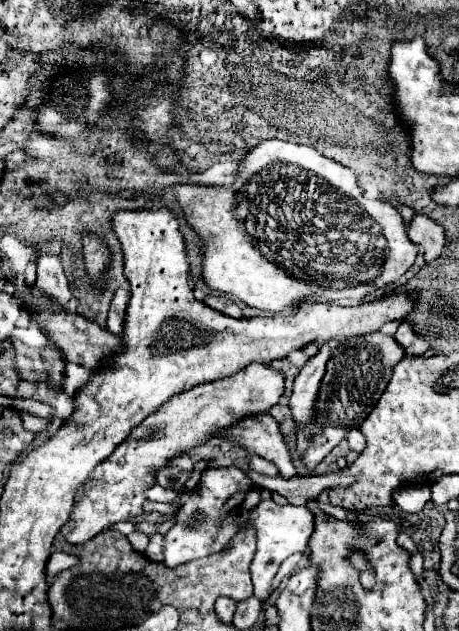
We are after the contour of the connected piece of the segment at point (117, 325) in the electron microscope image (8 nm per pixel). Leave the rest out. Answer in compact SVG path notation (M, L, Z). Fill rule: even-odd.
M119 288L113 296L113 302L109 306L109 316L107 316L107 330L111 334L121 334L123 332L123 320L125 320L125 308L129 302L129 292Z

